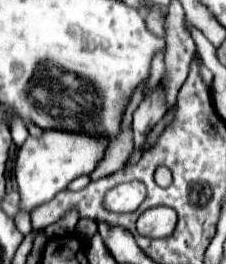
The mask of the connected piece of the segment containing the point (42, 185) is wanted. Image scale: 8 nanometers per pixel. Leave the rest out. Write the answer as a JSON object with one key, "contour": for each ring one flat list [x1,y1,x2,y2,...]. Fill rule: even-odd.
{"contour":[[43,130,43,134,37,138,29,136,17,154,17,186,21,194,21,210,31,212,35,206,65,190,71,180,83,174,91,174,103,160,107,144,109,142,101,140,99,136,61,130]]}

